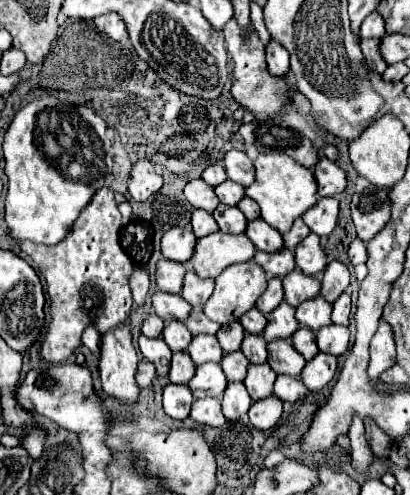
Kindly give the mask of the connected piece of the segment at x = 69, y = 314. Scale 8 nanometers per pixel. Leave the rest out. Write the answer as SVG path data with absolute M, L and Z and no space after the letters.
M104 187L94 195L92 203L80 213L72 231L58 245L46 247L30 241L20 243L22 251L36 259L36 267L48 285L52 321L40 349L46 361L66 361L82 345L82 331L90 323L96 323L98 331L106 333L130 319L132 293L128 277L132 275L134 263L120 245L122 229L124 223L118 203L114 201L114 193Z

